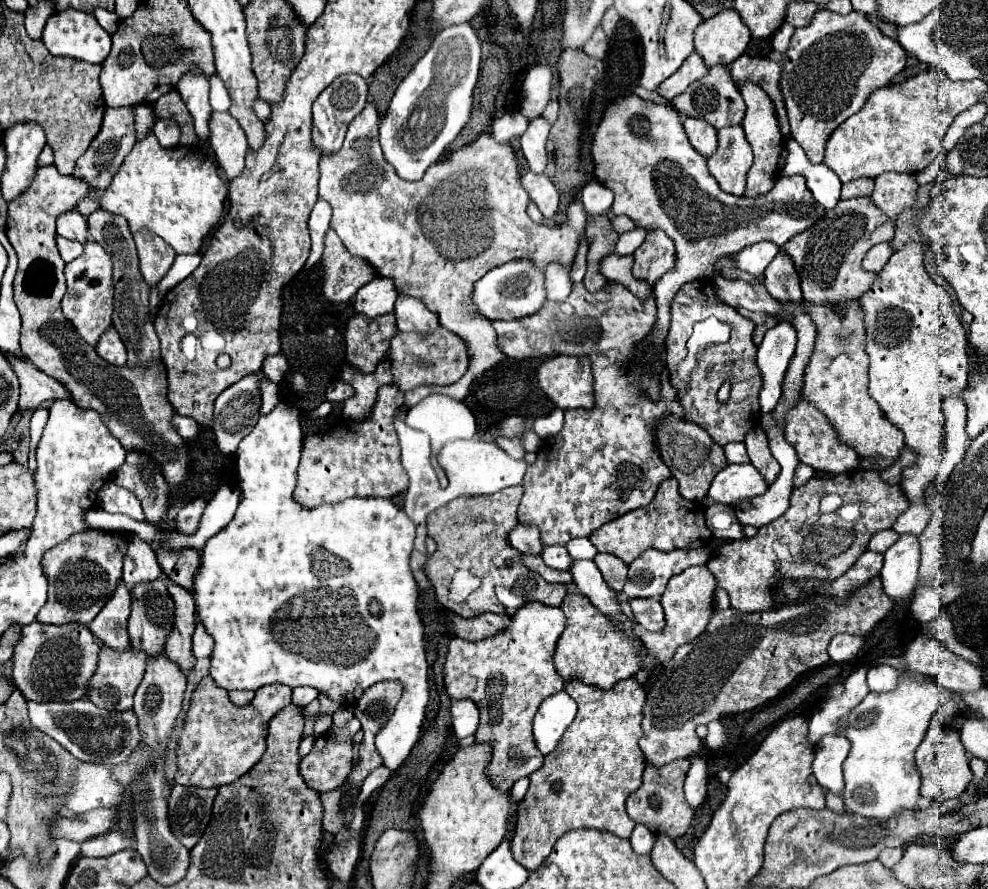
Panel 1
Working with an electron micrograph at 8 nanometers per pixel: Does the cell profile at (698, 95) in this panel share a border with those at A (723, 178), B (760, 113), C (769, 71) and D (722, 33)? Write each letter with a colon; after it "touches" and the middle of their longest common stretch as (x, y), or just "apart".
A: touches (729, 126)
B: touches (743, 101)
C: touches (731, 76)
D: touches (719, 64)

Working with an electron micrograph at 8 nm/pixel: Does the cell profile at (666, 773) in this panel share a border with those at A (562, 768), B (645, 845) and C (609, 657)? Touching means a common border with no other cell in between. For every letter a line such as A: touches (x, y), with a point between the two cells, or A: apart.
A: touches (632, 792)
B: touches (647, 827)
C: apart

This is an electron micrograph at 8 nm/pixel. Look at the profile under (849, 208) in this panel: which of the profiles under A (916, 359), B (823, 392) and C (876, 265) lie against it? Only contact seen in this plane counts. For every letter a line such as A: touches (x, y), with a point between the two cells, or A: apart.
A: touches (870, 287)
B: touches (829, 306)
C: touches (866, 253)

